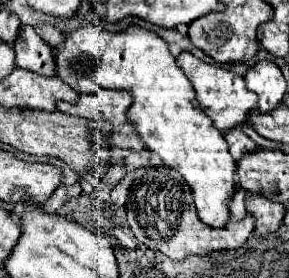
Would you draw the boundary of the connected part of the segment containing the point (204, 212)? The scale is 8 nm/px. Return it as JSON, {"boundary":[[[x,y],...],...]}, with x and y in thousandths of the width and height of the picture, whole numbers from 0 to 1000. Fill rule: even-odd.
{"boundary":[[[287,83],[280,97],[225,119],[225,140],[204,169],[183,169],[190,198],[190,263],[232,306],[246,306],[273,335],[315,335],[329,313],[391,313],[391,320],[439,320],[460,342],[460,371],[439,399],[446,442],[474,464],[474,486],[502,514],[509,536],[543,550],[564,594],[612,608],[647,665],[668,687],[668,723],[682,745],[689,788],[723,817],[772,817],[792,788],[792,723],[813,687],[813,572],[785,536],[785,507],[765,471],[751,471],[730,428],[702,406],[675,356],[675,320],[647,270],[612,241],[606,205],[585,191],[578,155],[529,112],[509,112],[481,90],[446,90],[426,112],[384,119],[356,112],[329,90]]]}

